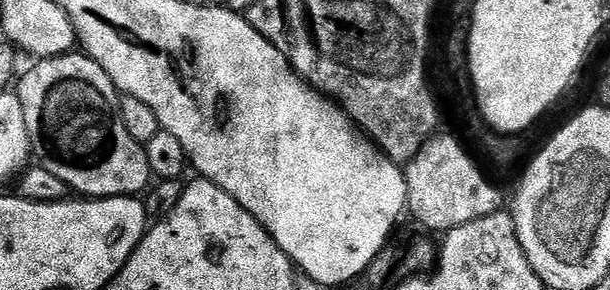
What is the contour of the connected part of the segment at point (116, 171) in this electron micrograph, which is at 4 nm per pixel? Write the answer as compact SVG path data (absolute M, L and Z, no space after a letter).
M83 51L45 57L34 64L23 78L18 78L17 88L21 111L25 111L25 127L29 131L34 160L45 171L63 180L68 190L75 192L76 189L79 192L76 194L87 199L142 194L153 181L147 150L137 144L129 131L125 131L125 123L119 115L119 92L108 73L97 64L94 57Z

